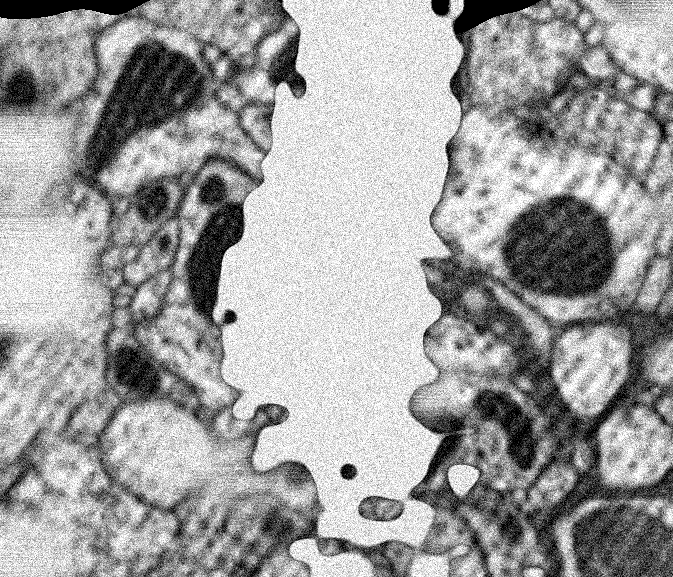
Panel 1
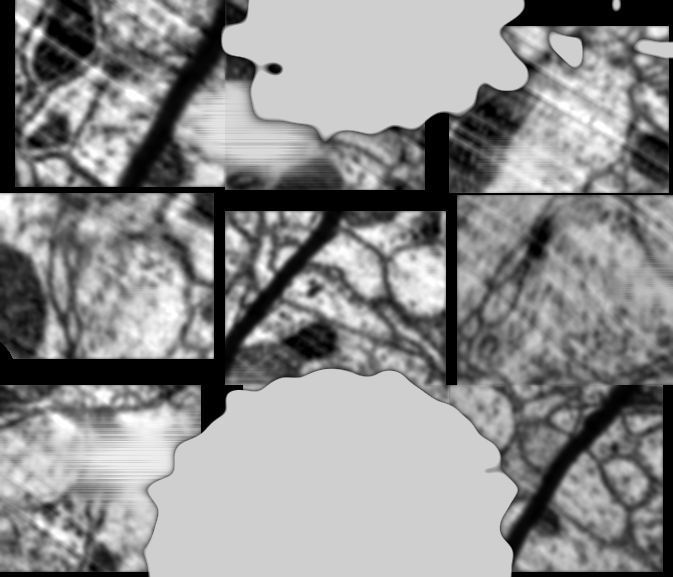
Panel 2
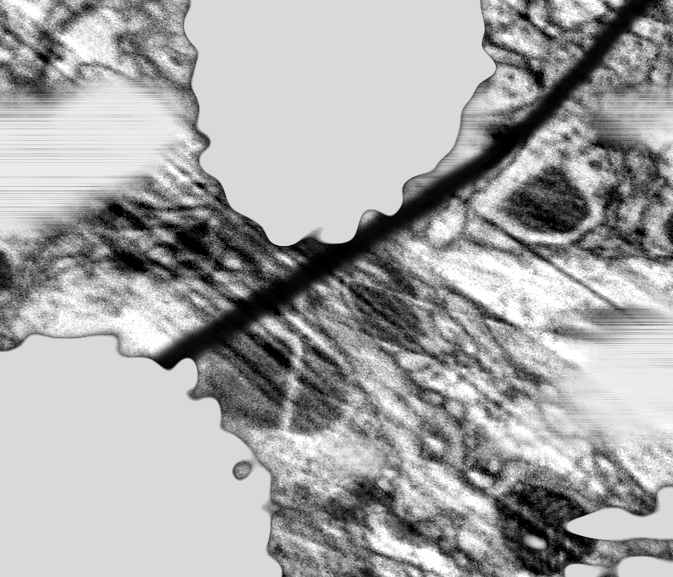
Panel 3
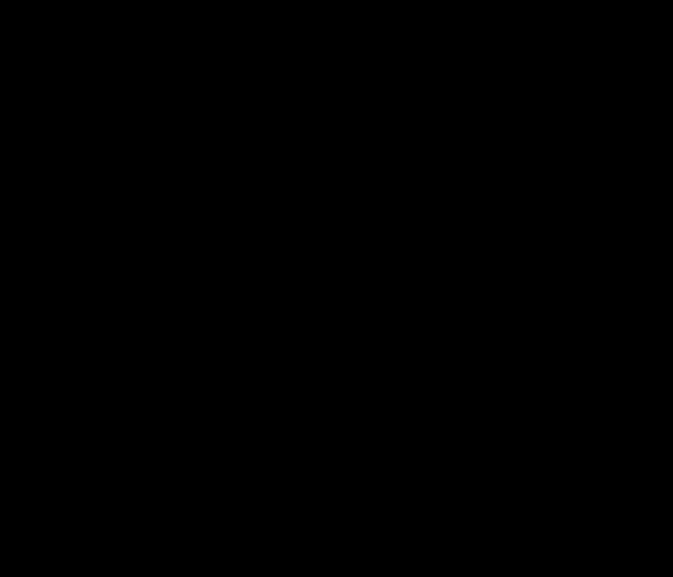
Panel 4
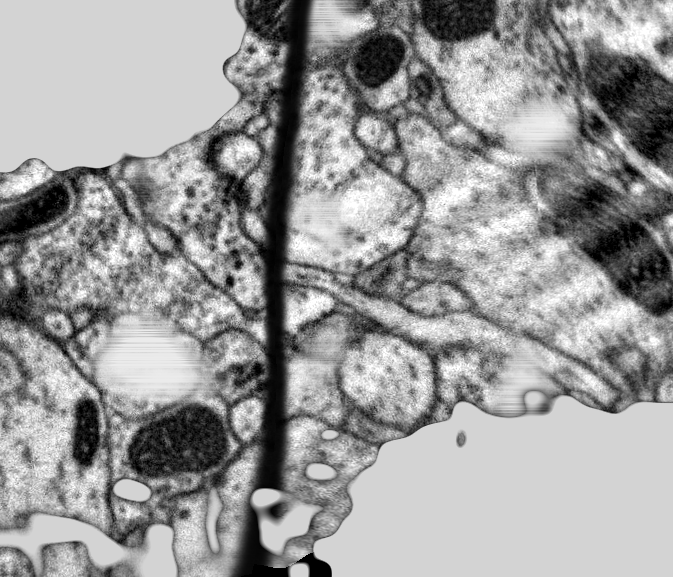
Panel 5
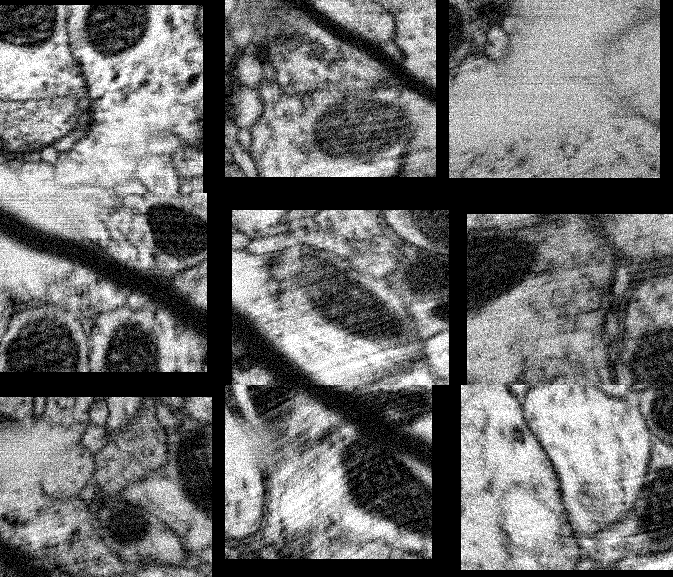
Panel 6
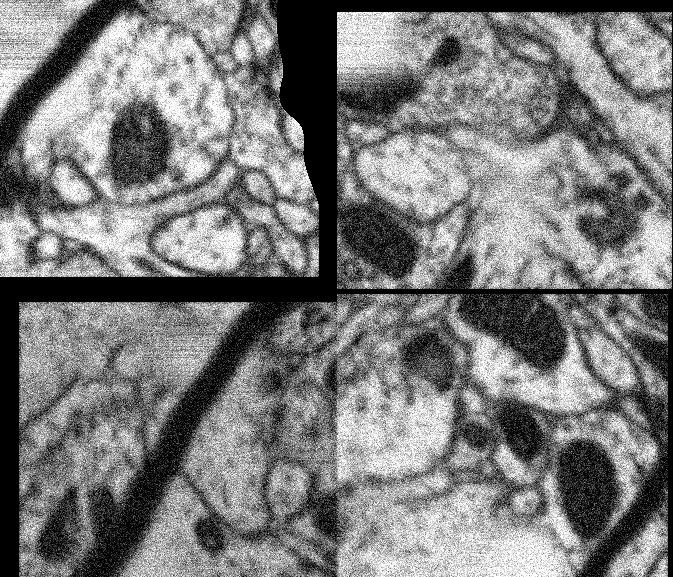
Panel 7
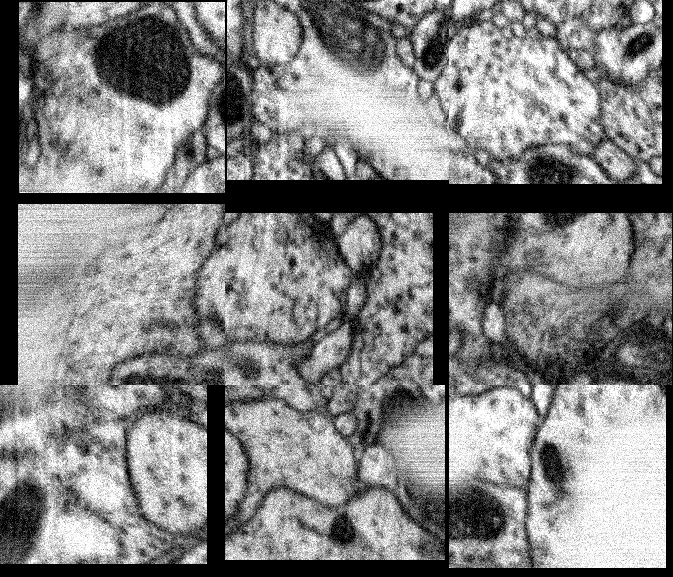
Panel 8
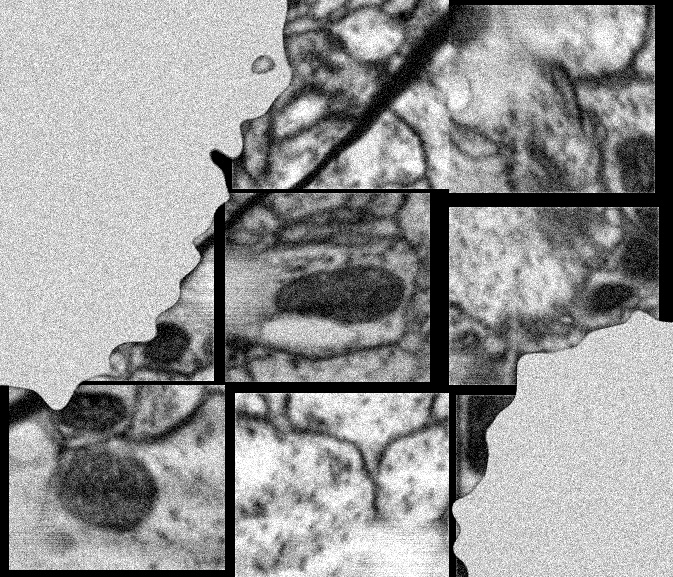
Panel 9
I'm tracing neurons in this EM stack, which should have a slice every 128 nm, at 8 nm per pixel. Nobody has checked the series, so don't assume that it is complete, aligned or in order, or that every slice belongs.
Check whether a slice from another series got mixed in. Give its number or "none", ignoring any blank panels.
3

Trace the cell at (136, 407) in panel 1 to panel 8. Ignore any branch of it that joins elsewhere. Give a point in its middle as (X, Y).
(181, 469)

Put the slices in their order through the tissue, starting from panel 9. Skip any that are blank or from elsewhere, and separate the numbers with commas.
9, 6, 8, 5, 7, 2, 1

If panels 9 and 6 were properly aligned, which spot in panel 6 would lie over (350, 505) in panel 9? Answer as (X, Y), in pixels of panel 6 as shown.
(605, 127)

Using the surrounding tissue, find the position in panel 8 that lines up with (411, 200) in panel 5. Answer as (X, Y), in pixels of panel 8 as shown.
(193, 273)

